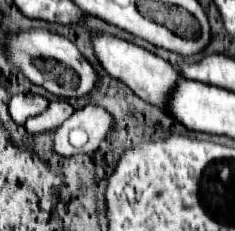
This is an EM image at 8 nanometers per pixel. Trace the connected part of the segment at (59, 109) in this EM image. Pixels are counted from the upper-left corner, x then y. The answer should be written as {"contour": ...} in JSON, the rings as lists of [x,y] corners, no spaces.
{"contour":[[[49,101],[47,109],[35,117],[29,119],[29,123],[25,123],[25,129],[33,135],[33,133],[41,133],[41,131],[53,131],[59,123],[63,123],[63,119],[67,119],[73,111],[73,105],[69,105],[67,101]]]}

